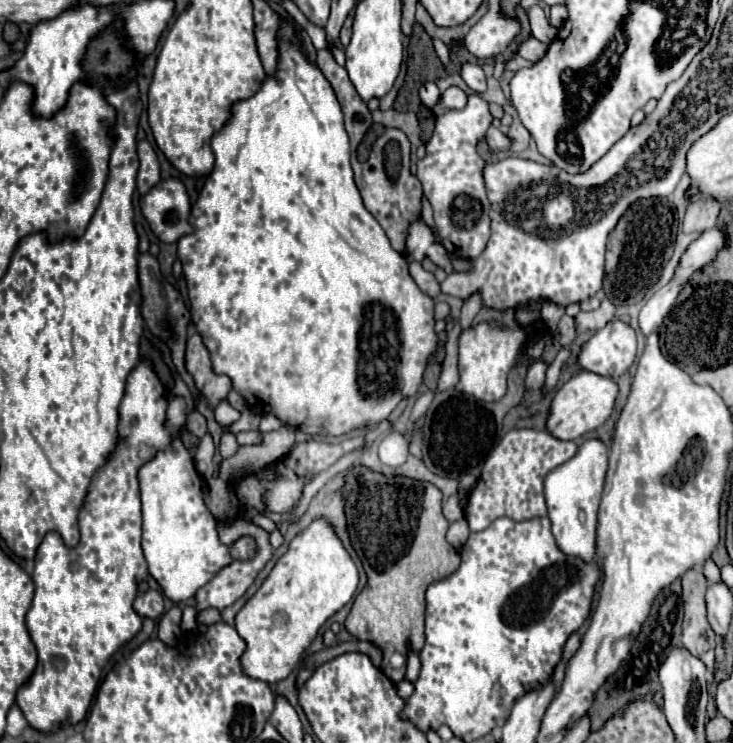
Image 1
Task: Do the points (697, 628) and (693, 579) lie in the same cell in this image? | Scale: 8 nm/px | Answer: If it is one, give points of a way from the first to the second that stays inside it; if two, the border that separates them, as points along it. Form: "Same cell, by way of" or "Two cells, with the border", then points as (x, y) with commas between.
Same cell, by way of (695, 604)

